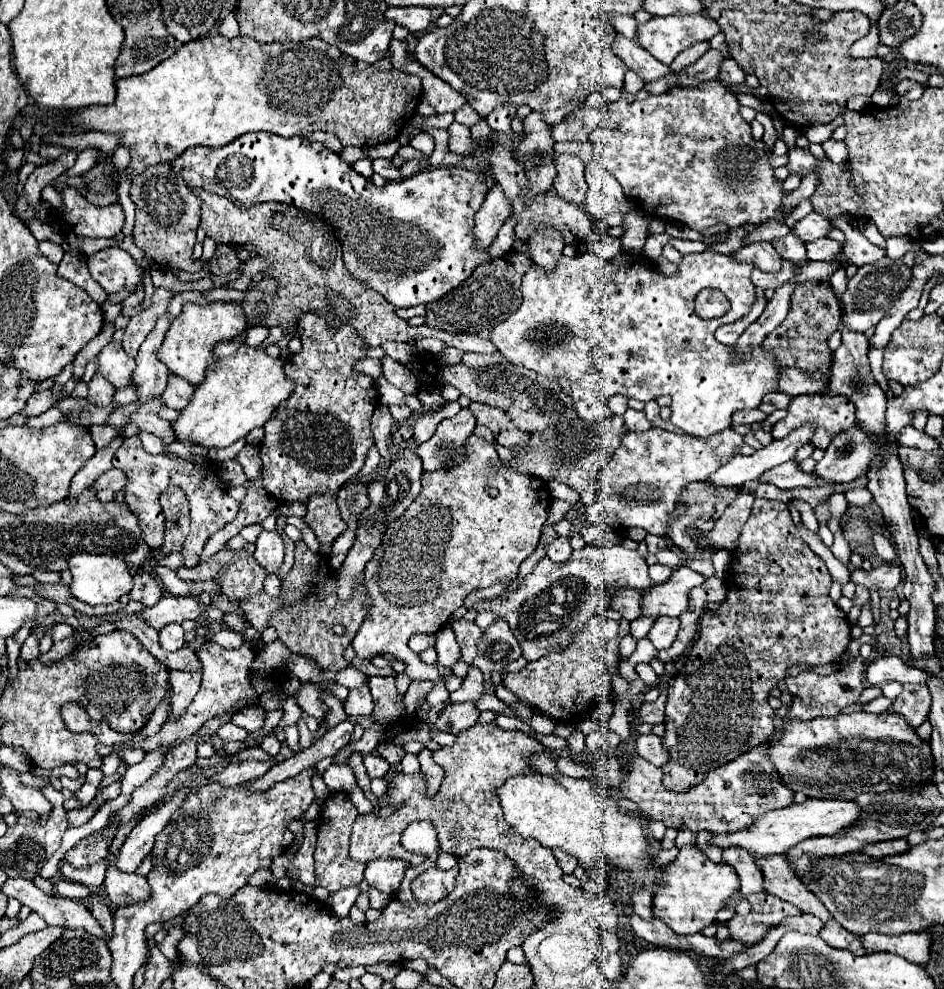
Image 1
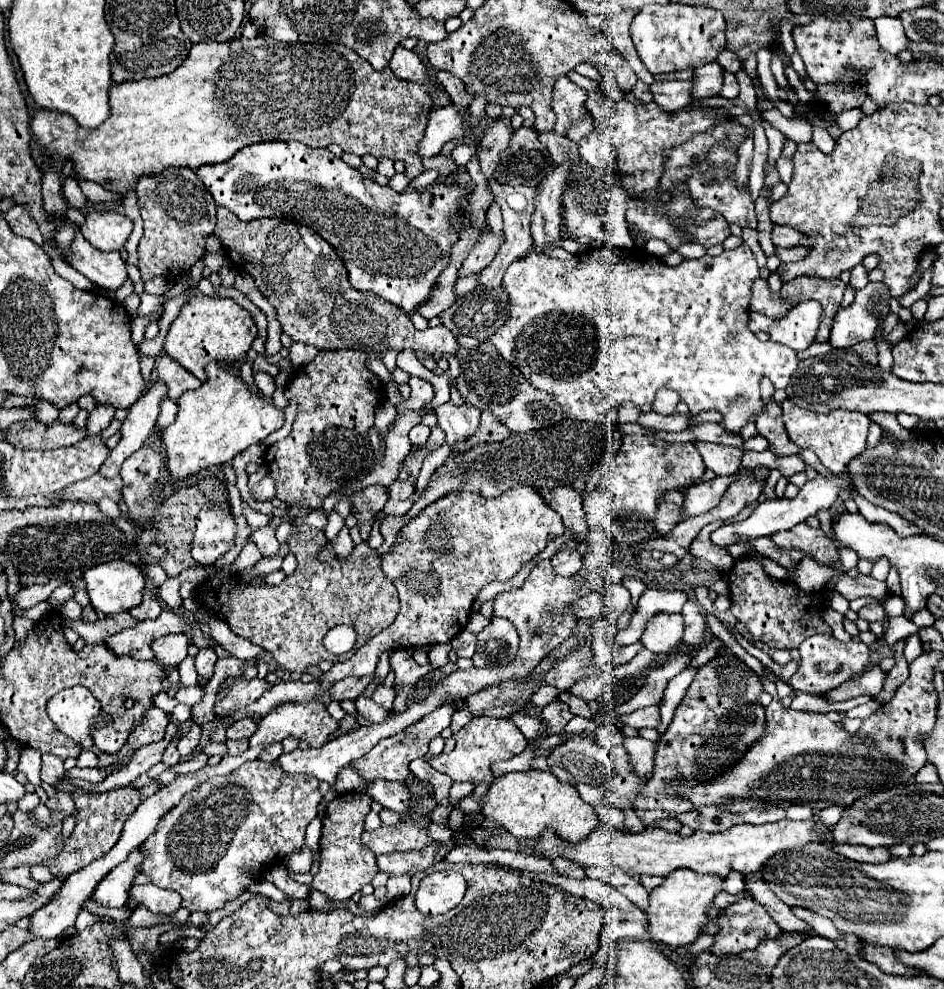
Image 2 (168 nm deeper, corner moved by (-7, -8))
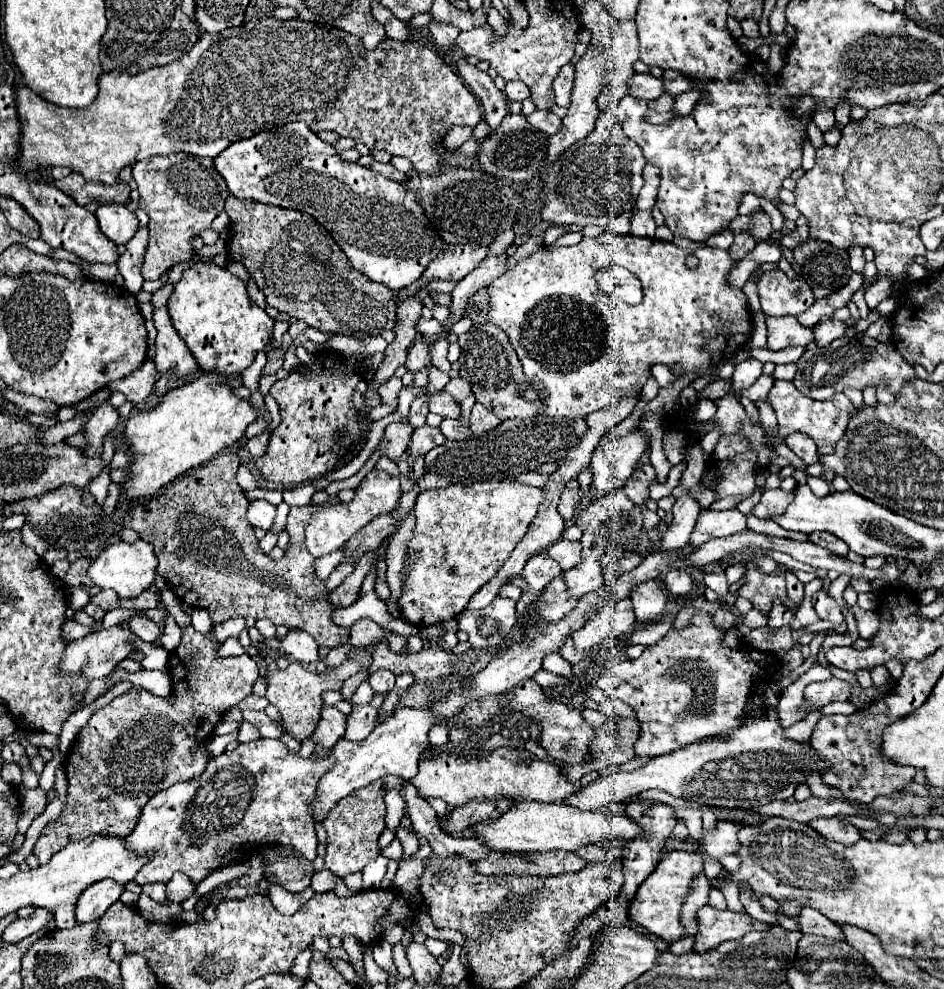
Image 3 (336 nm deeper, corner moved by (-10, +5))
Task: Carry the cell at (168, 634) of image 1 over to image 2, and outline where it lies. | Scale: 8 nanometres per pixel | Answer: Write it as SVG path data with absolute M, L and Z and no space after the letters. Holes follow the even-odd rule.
M171 633L171 635L165 635L151 643L155 657L165 667L179 665L187 657L187 647L189 647L189 637L185 633Z

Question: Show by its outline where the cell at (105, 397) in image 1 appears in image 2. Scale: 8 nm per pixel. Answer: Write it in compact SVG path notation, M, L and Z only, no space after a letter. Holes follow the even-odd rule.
M99 403L99 405L91 411L91 415L89 415L89 419L87 419L87 431L89 431L91 435L99 435L105 427L109 427L109 423L111 423L111 419L113 419L113 413L115 413L115 409L113 409L111 405Z

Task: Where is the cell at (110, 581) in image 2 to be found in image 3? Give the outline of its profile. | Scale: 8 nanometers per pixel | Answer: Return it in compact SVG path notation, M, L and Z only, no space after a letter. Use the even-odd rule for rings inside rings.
M138 540L134 544L118 542L98 554L98 558L92 562L88 574L96 586L112 588L120 598L136 598L140 592L152 588L152 584L156 580L156 566L158 566L158 560L156 560L152 544L148 544L144 540Z

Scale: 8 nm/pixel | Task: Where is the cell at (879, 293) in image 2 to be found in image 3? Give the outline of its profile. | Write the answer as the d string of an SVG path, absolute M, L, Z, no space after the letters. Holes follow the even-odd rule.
M820 320L814 328L814 342L816 346L828 346L828 342L840 338L844 332L846 332L846 326L844 322L838 322L838 320Z

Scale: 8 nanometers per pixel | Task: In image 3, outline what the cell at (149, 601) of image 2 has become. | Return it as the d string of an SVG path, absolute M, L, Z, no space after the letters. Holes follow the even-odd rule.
M144 590L144 594L130 598L130 600L120 600L120 608L132 608L132 610L150 610L158 606L158 592L156 590Z

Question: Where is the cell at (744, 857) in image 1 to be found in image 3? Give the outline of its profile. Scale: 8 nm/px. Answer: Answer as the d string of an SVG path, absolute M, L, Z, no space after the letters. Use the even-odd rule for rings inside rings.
M804 906L804 910L800 912L800 918L796 918L796 922L802 924L802 934L816 934L816 936L824 936L824 938L832 938L832 940L840 940L840 942L846 940L840 926L828 922L820 912L808 910L808 906Z

